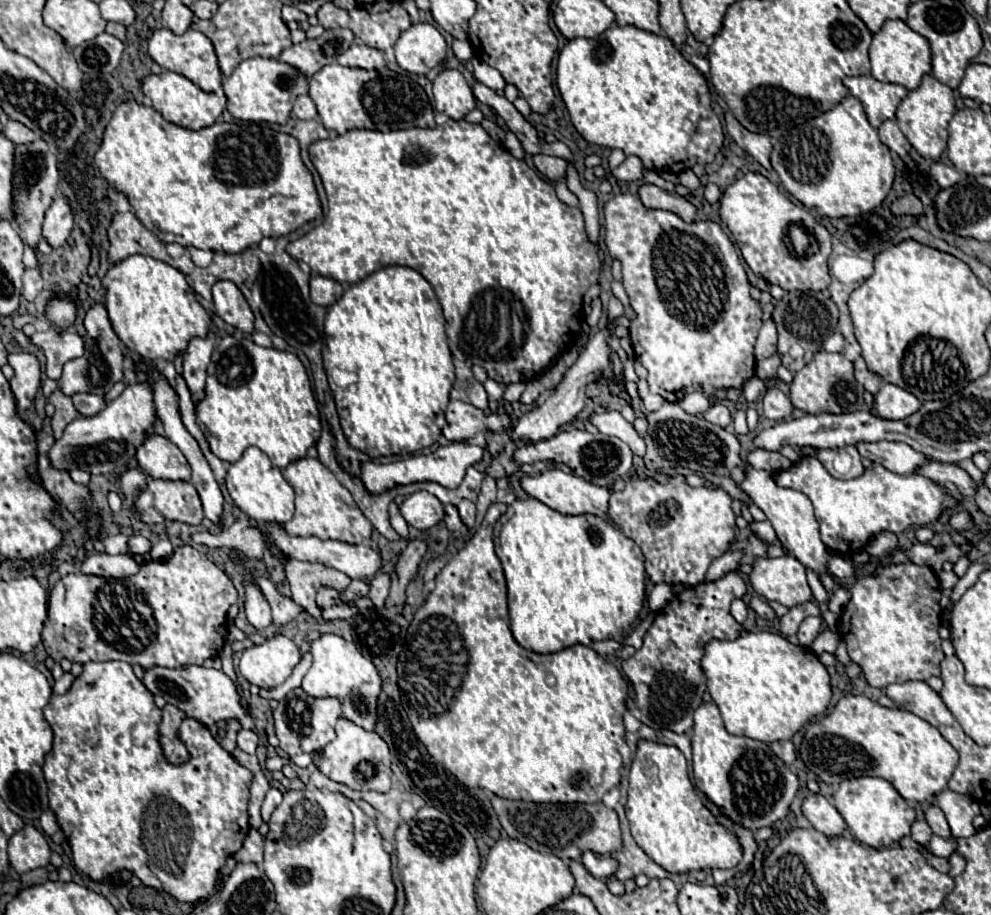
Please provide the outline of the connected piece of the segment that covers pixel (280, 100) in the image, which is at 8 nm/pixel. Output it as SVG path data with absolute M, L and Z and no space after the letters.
M251 57L239 63L239 67L233 71L233 75L227 77L223 87L227 95L227 111L235 119L267 121L267 123L285 125L291 117L293 101L299 95L305 95L309 91L309 79L305 77L303 71L279 59Z

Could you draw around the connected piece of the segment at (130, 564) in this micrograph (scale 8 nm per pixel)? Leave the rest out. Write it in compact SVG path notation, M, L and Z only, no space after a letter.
M93 553L89 555L83 565L81 573L85 575L97 575L97 577L131 577L137 573L137 563L135 559L127 555L107 555L107 553Z

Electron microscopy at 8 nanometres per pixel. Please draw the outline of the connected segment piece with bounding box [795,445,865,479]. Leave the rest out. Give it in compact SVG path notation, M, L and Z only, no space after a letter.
M795 447L801 457L815 457L823 467L837 479L855 479L863 475L861 457L855 447L837 447L837 449L813 449L813 447Z

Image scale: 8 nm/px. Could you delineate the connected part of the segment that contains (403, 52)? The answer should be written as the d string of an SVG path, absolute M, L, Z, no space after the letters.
M429 23L411 25L395 43L395 57L401 69L427 75L439 61L445 59L447 43L443 35Z

